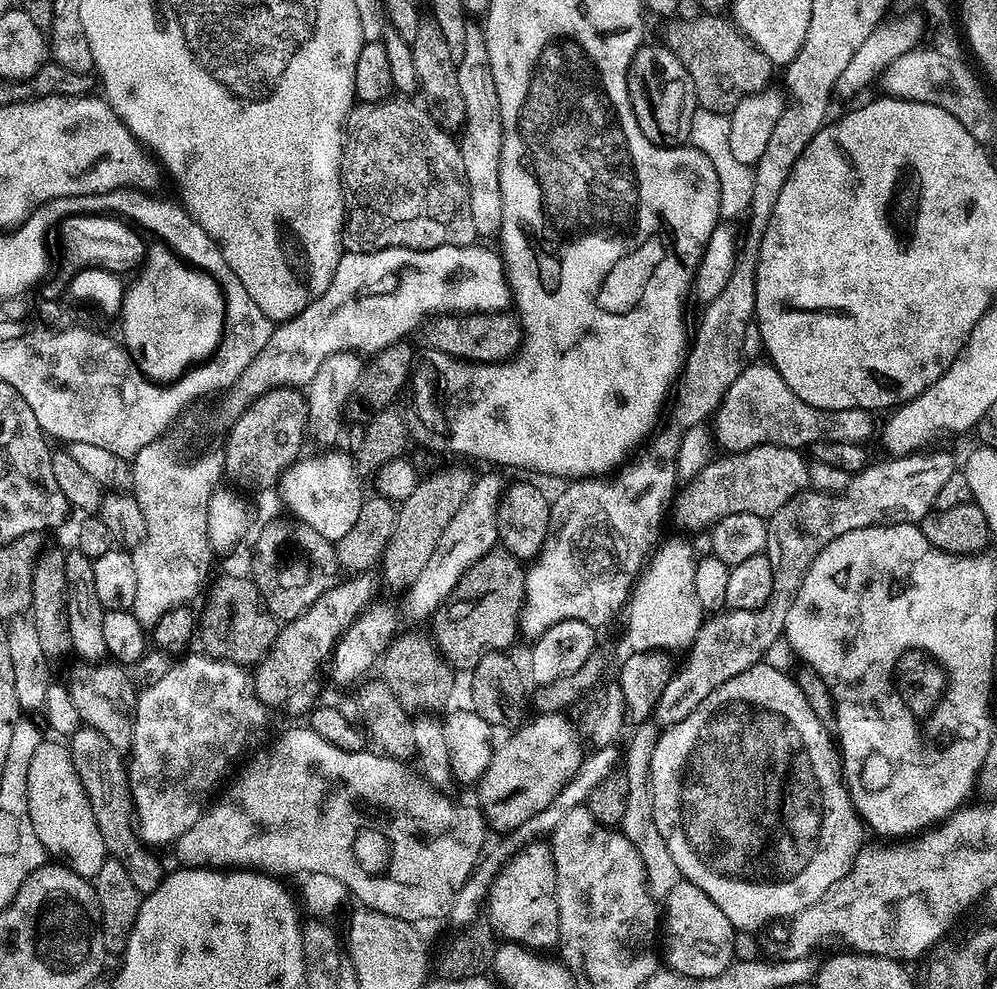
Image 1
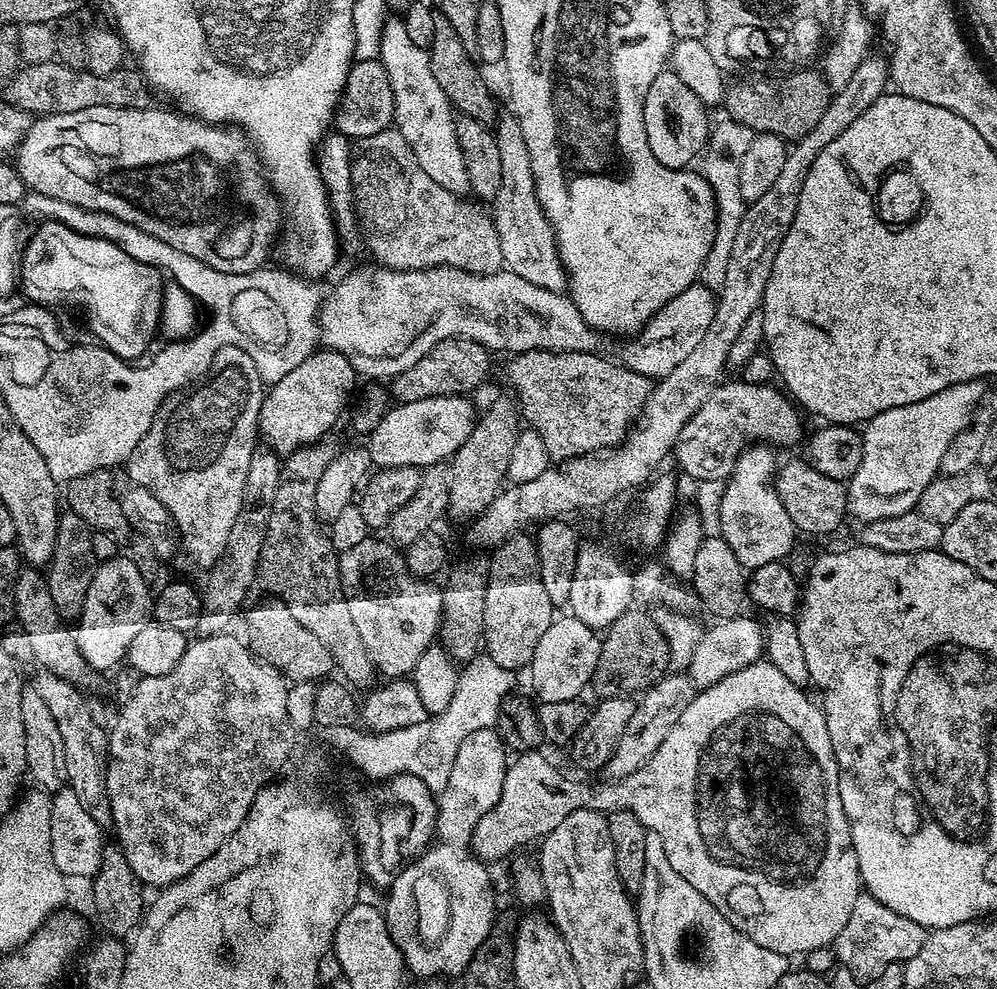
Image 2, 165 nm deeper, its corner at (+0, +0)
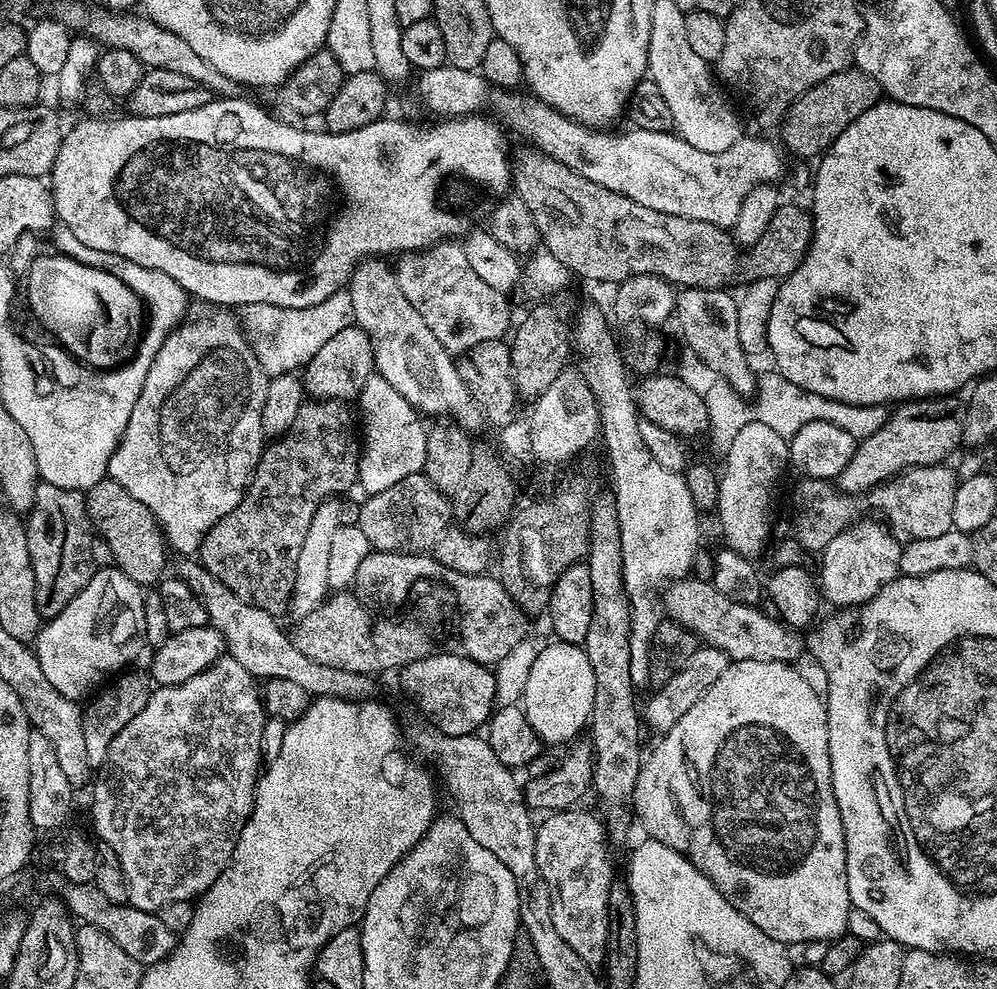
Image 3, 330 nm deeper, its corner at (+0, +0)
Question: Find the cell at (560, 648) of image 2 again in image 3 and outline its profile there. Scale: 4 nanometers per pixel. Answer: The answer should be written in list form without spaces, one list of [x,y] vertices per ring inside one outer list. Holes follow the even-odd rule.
[[[548,642],[542,654],[530,666],[530,676],[526,679],[522,697],[528,727],[533,733],[536,731],[535,739],[564,745],[575,741],[583,733],[580,731],[589,727],[593,706],[594,670],[583,647],[579,644]]]

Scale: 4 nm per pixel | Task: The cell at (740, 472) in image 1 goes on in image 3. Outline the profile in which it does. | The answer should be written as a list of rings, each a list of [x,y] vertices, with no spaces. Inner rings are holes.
[[[945,394],[933,396],[927,400],[910,400],[901,403],[877,432],[870,434],[870,438],[857,443],[854,458],[850,458],[850,466],[846,466],[846,470],[842,470],[842,474],[836,476],[835,487],[845,496],[856,498],[859,497],[859,492],[867,494],[910,468],[926,468],[931,464],[944,464],[947,456],[956,447],[961,447],[964,438],[965,405],[961,401],[959,404],[956,399],[955,395]]]

